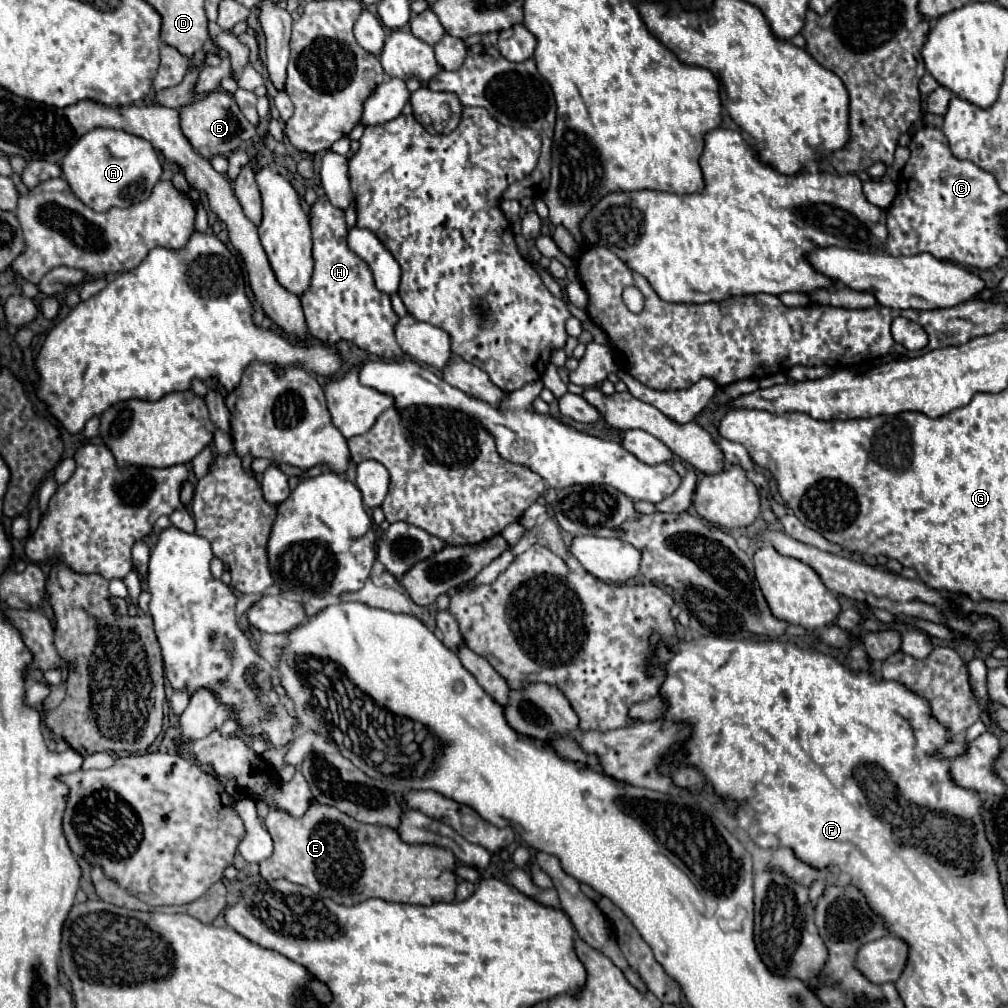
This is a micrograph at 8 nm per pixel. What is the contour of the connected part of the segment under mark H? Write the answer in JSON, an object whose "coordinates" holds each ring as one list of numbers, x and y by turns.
{"coordinates":[[322,195,310,207,310,225,312,225,312,241,314,241,314,273,312,273,312,285,300,297,300,301,302,301,302,309,304,309,306,323,308,323,312,337,316,337,324,345,336,345,338,341,352,341,362,351,370,353,372,357,384,359,384,361,404,359,404,351,400,349,400,345,396,341,396,333,394,333,394,327,400,321,400,317,392,309,390,295,376,289,372,271,366,265,366,261,362,261,354,251,350,251,350,247,346,243,348,227,344,221,344,211,334,207,328,201,328,197]]}

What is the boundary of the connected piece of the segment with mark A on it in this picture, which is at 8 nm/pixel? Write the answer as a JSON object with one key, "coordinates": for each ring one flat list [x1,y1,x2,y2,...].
{"coordinates":[[92,129,82,135,62,161,62,173,72,193,94,211,130,207,142,203,162,175,162,165,154,147,136,135,118,129]]}

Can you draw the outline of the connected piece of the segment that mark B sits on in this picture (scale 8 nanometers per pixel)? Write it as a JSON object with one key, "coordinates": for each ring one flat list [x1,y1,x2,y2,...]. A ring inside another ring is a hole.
{"coordinates":[[212,91,184,107,180,111,180,127,190,145,204,159,214,159,216,155,230,155,242,143,248,143,256,135,256,127,246,121,234,97,226,91]]}

